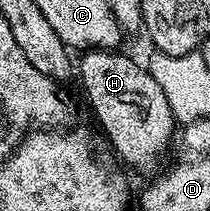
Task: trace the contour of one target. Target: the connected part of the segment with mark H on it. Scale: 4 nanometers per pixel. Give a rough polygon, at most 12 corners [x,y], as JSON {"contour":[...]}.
{"contour":[[121,50],[79,60],[109,144],[153,168],[174,143],[159,82]]}

